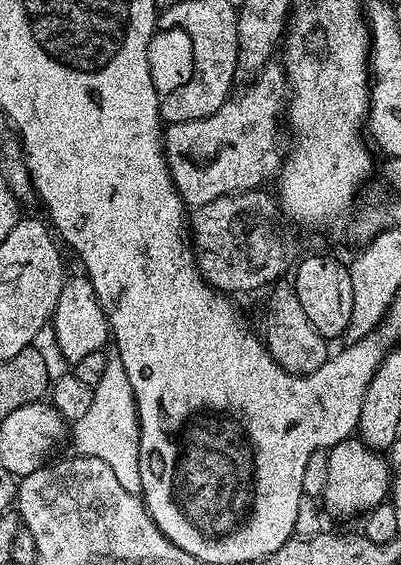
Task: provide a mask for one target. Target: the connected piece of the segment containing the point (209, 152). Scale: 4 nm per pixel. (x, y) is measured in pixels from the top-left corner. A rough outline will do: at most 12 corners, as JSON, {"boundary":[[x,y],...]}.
{"boundary":[[271,61],[212,117],[165,124],[187,208],[282,169],[285,70]]}

